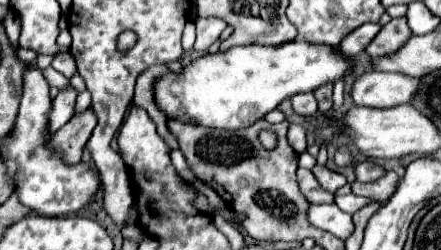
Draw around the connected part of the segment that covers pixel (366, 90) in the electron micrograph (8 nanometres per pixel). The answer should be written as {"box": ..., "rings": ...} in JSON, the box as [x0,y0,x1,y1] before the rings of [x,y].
{"box":[350,72,418,108],"rings":[[[366,72],[354,80],[350,96],[356,106],[390,108],[410,102],[418,82],[418,78],[392,72]]]}

